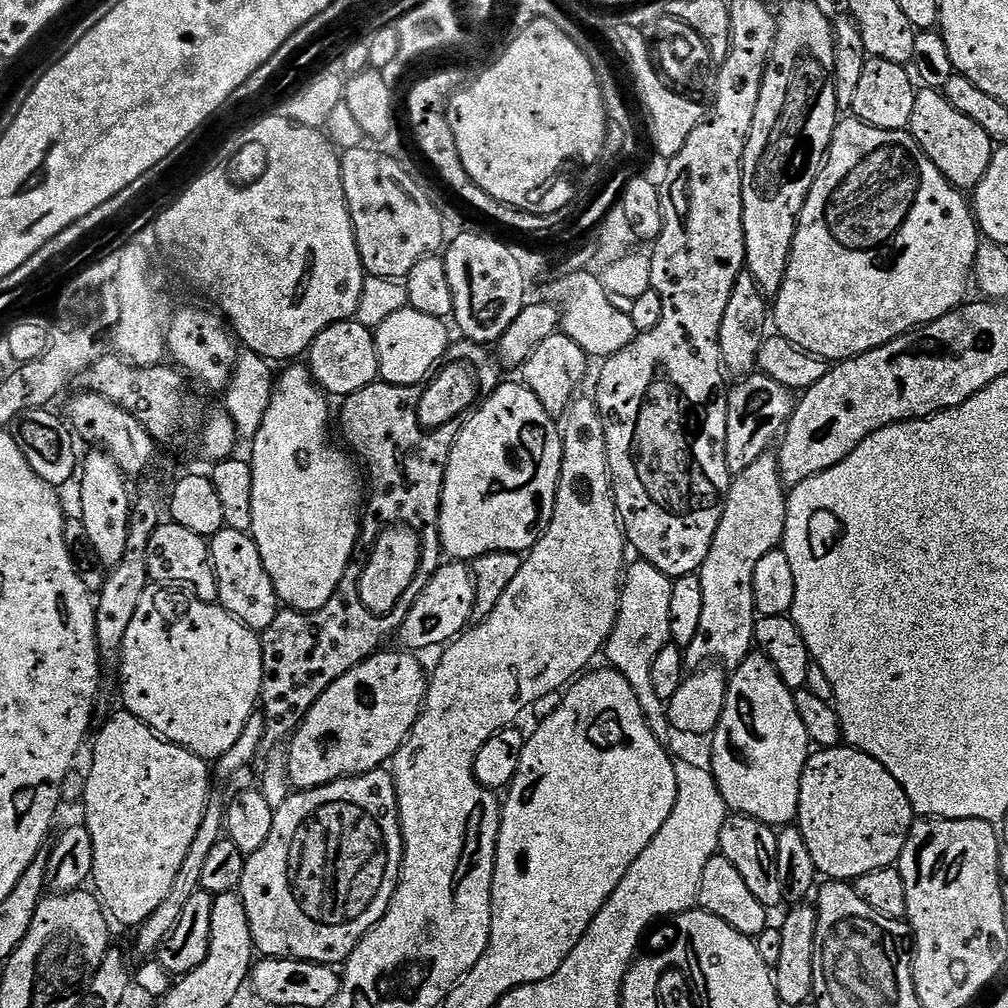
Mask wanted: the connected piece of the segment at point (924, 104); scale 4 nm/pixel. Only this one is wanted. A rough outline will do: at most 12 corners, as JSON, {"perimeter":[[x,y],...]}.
{"perimeter":[[921,87],[907,131],[961,190],[975,190],[994,140],[943,91]]}

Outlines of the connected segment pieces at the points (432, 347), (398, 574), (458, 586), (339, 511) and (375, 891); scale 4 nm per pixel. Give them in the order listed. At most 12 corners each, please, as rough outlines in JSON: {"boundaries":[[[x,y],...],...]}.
{"boundaries":[[[404,307],[374,329],[379,379],[423,385],[449,325]],[[389,525],[358,582],[368,612],[391,615],[419,575],[423,545]],[[444,562],[403,613],[405,649],[447,645],[469,627],[476,577]],[[296,362],[251,437],[277,601],[317,612],[361,539],[362,496]],[[383,767],[293,791],[238,889],[264,958],[343,965],[404,835]]]}

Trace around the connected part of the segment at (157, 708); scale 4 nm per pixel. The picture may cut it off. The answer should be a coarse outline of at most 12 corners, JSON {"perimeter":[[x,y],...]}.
{"perimeter":[[150,586],[123,707],[215,762],[266,686],[257,633]]}

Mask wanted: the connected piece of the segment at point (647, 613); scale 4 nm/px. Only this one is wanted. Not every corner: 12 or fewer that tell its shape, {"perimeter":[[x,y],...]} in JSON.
{"perimeter":[[636,558],[622,576],[607,663],[630,682],[650,730],[668,710],[650,666],[671,641],[673,581]]}

